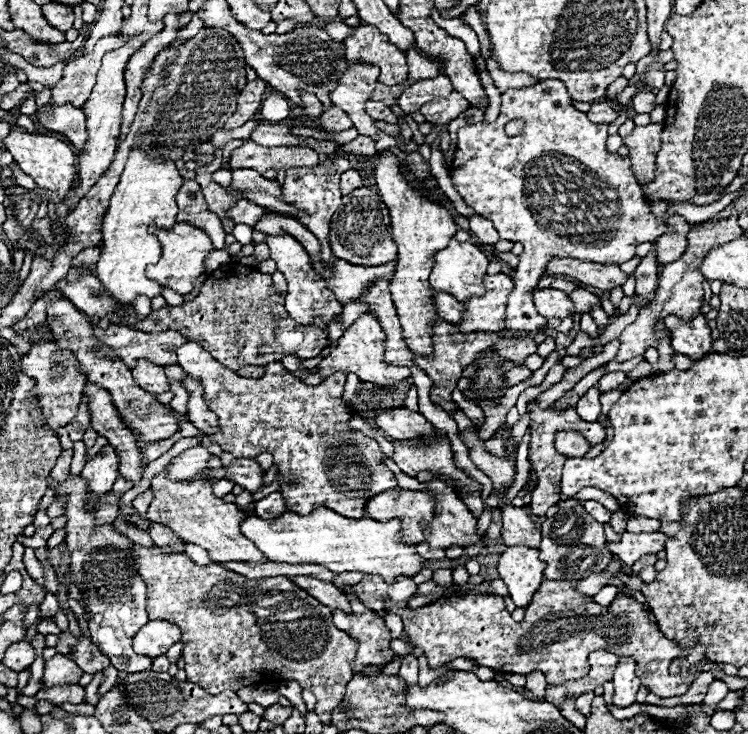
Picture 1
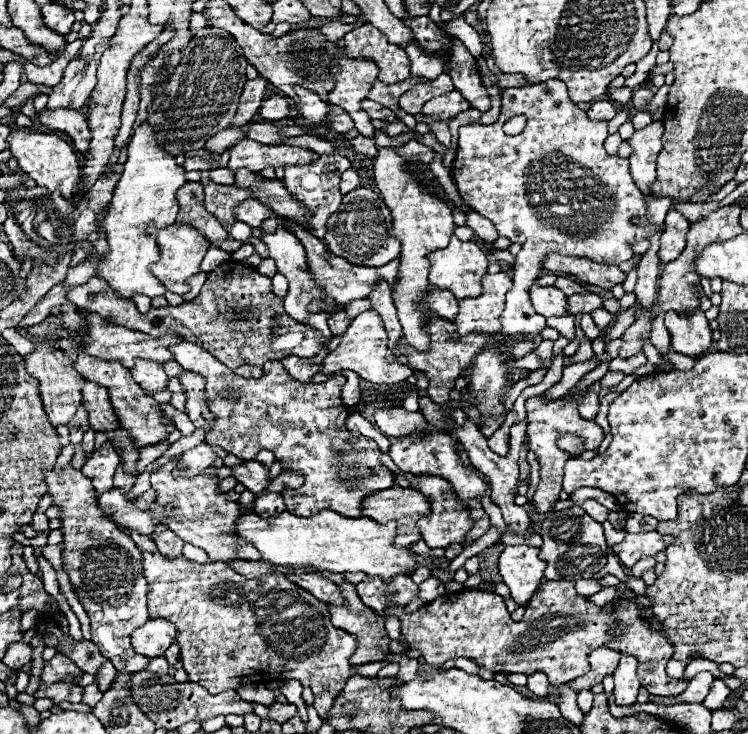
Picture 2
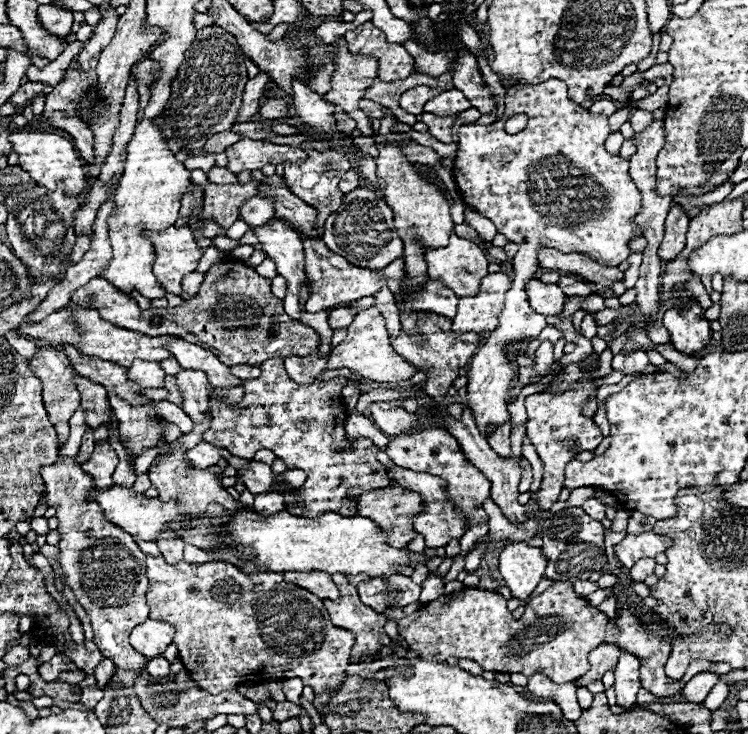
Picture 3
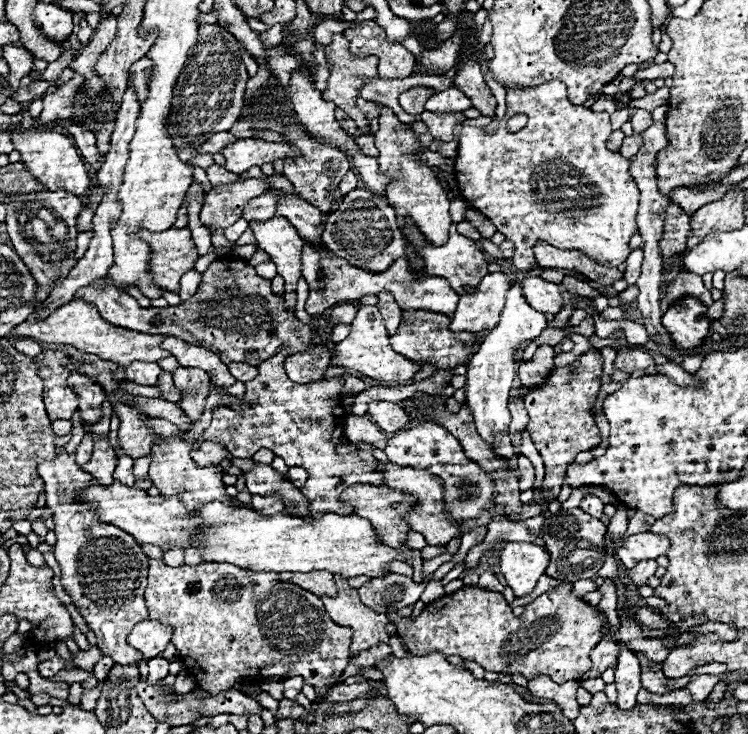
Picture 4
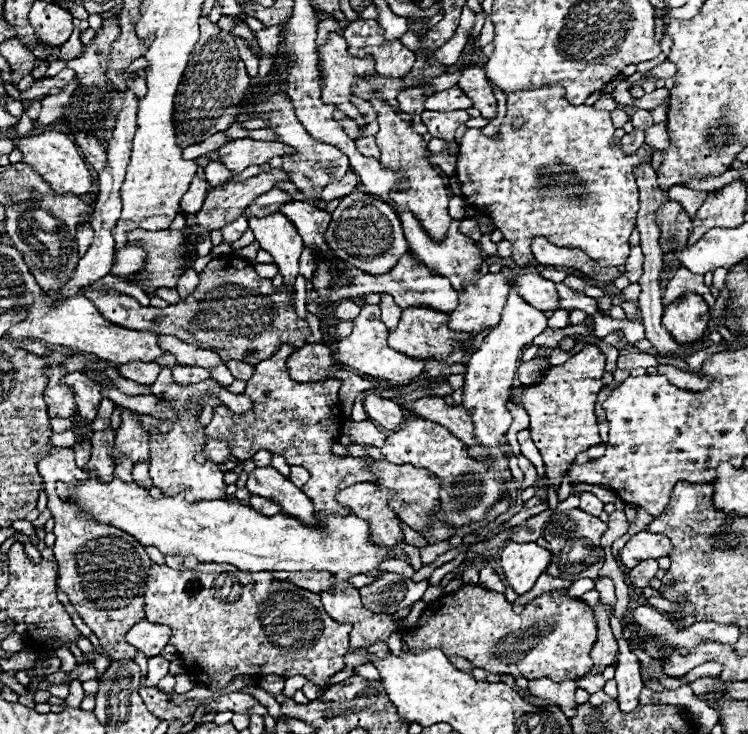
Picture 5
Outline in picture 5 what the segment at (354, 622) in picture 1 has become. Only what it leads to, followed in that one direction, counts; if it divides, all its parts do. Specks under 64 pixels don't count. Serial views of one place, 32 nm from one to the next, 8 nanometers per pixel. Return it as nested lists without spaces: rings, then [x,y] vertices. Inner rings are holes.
[[[338,582],[334,590],[322,592],[322,604],[326,612],[338,622],[350,622],[350,644],[354,648],[362,648],[366,642],[388,640],[392,632],[400,628],[400,622],[392,620],[386,614],[374,614],[362,606],[358,588],[350,582]]]

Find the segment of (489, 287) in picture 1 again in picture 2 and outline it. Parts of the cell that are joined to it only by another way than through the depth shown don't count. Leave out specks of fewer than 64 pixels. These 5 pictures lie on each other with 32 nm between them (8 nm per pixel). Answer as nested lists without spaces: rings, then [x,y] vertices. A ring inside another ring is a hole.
[[[486,274],[482,278],[482,294],[458,302],[460,310],[454,320],[454,328],[458,330],[458,334],[498,330],[500,316],[504,312],[504,296],[510,288],[512,280],[508,274]]]

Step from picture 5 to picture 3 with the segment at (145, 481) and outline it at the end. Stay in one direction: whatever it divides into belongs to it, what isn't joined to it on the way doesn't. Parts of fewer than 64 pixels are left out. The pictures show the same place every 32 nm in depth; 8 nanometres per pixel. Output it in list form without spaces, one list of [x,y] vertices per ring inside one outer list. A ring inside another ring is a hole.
[[[150,448],[150,450],[142,452],[142,456],[138,456],[138,458],[134,460],[134,474],[136,474],[136,476],[146,474],[148,468],[150,468],[150,464],[152,464],[152,460],[156,458],[156,454],[158,454],[156,448]]]

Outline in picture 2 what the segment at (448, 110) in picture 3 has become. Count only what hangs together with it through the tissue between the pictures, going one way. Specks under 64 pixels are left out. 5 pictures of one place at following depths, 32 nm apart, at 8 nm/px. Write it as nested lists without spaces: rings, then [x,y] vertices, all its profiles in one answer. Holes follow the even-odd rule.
[[[452,90],[448,94],[428,100],[422,108],[422,114],[430,114],[438,120],[446,120],[446,118],[456,118],[460,112],[468,108],[470,108],[470,102],[466,102],[466,98],[458,90]]]

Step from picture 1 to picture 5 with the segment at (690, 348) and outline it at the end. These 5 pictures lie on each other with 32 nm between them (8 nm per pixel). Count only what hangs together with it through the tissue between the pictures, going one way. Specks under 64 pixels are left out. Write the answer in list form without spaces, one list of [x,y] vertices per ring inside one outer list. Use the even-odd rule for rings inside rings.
[[[684,292],[678,300],[666,304],[662,324],[678,344],[692,344],[706,334],[710,322],[708,310],[710,306],[702,300],[702,296]]]

